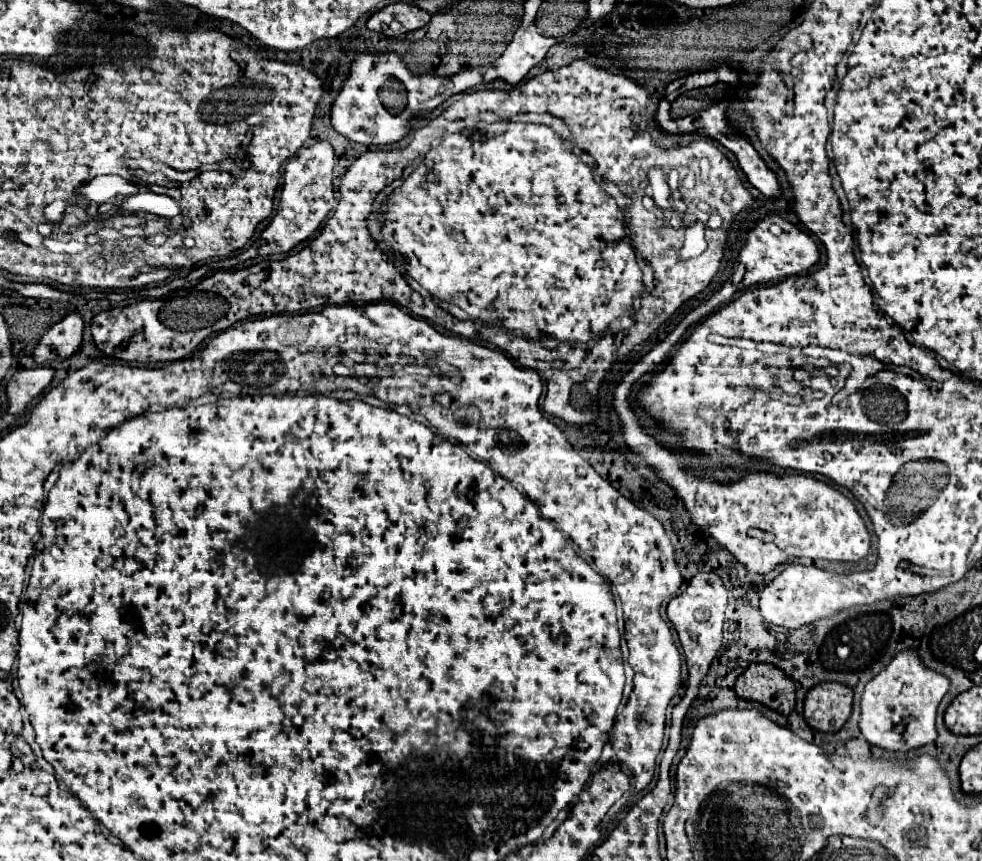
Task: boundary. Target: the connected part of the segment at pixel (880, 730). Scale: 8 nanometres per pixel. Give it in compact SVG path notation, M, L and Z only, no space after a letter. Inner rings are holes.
M912 647L898 651L890 663L864 687L860 715L862 735L870 745L878 745L890 751L910 751L926 743L934 743L936 709L942 697L948 693L948 687L948 677L926 667Z

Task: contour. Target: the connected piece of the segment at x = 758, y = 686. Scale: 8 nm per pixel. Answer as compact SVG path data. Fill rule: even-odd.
M750 663L738 677L734 689L738 697L768 705L782 715L788 715L794 709L794 681L776 665Z

